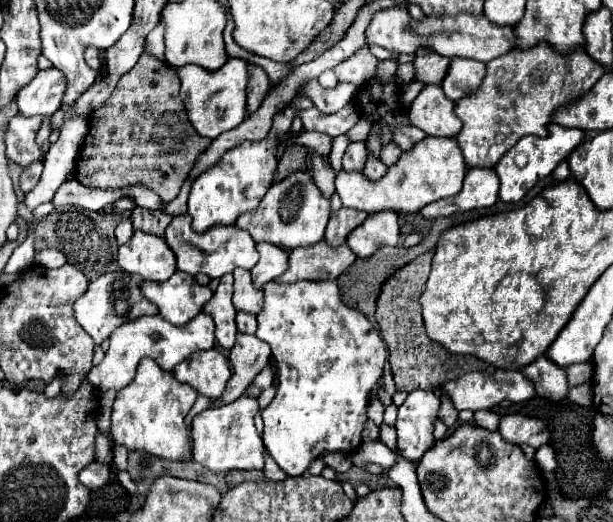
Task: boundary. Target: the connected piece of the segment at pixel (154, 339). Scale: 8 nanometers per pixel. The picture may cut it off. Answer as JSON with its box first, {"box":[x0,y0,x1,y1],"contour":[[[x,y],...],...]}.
{"box":[88,313,216,391],"contour":[[[198,313],[192,321],[188,321],[182,327],[170,325],[166,319],[160,315],[152,317],[140,317],[136,321],[130,321],[126,325],[120,325],[112,331],[110,335],[110,349],[106,351],[106,357],[100,365],[92,367],[88,373],[88,381],[98,389],[98,391],[120,391],[126,387],[136,373],[138,361],[144,357],[154,359],[164,371],[174,371],[178,363],[188,359],[196,351],[206,351],[212,349],[216,343],[214,339],[214,321],[208,313]]]}

